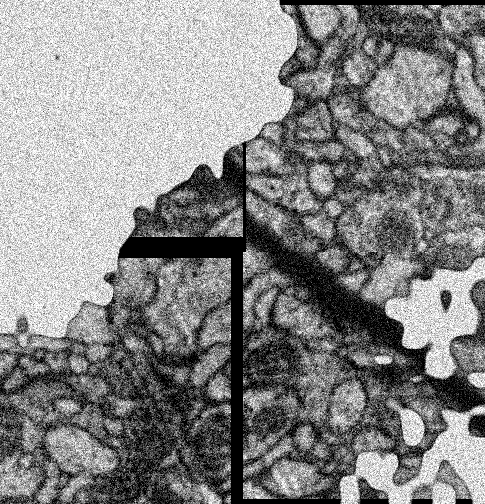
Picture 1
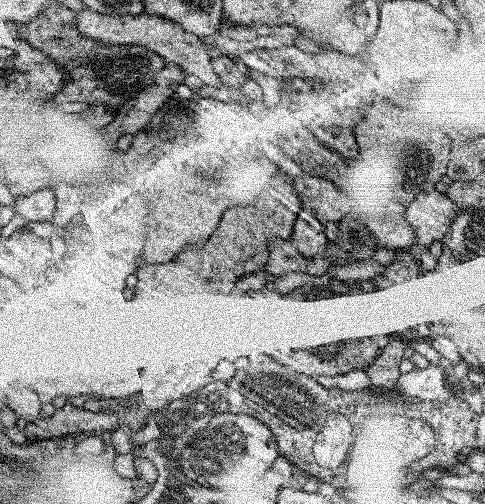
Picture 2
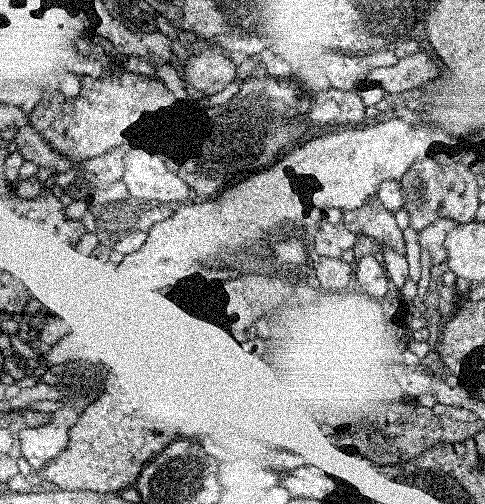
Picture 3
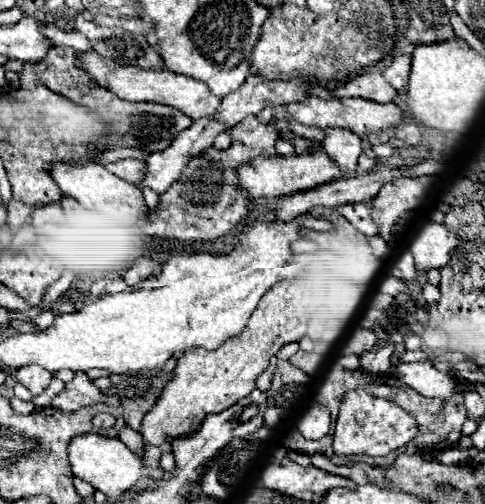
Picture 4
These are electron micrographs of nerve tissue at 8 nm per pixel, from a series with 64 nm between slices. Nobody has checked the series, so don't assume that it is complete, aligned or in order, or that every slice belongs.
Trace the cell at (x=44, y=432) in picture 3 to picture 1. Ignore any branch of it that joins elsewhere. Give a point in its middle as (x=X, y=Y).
(x=74, y=450)

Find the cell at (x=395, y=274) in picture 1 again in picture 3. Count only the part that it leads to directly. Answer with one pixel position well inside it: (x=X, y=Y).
(x=475, y=251)

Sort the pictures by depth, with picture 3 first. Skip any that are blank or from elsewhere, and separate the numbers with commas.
3, 4, 2, 1

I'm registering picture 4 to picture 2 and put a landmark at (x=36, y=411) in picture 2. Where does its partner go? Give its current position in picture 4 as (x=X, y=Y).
(x=47, y=382)

